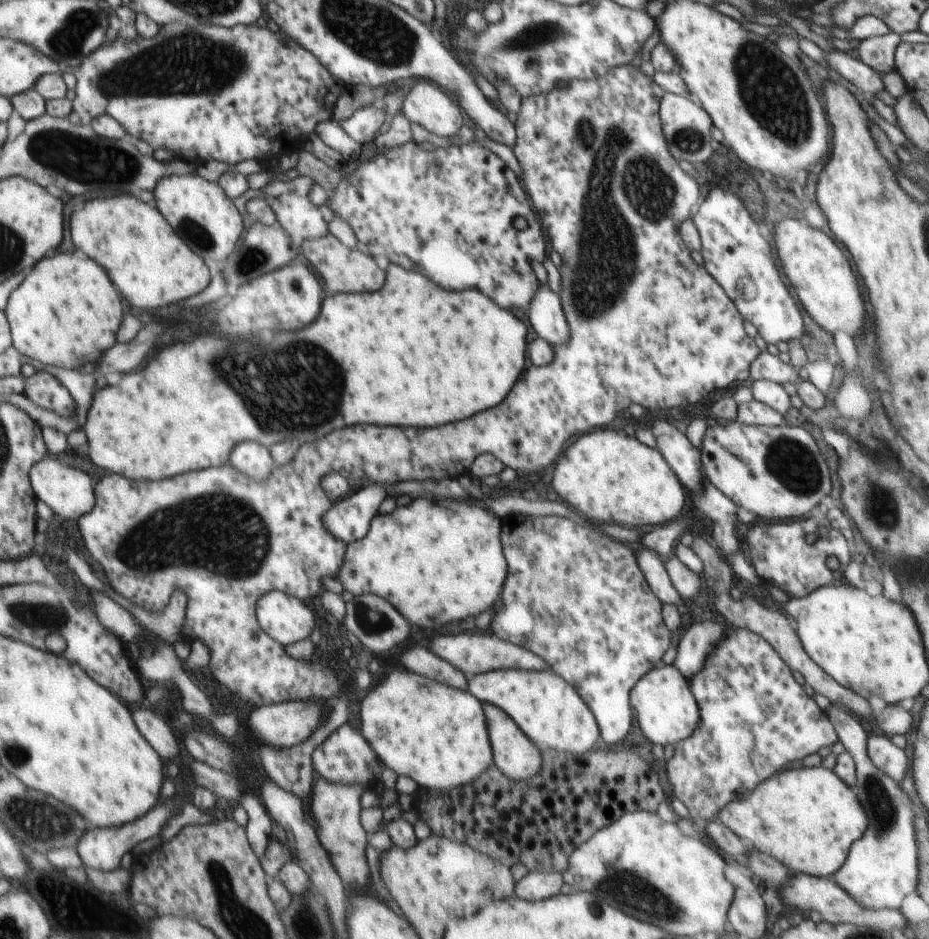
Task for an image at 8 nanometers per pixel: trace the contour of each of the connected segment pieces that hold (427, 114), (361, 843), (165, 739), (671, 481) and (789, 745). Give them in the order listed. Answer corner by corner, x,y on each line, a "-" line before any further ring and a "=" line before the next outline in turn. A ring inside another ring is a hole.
432,81
414,84
402,102
402,108
410,122
416,122
438,136
451,138
464,126
456,101
=
322,778
313,784
311,790
310,810
316,820
315,833
322,848
328,853
334,870
337,870
341,881
348,886
364,886
368,884
369,870
366,862
366,844
368,834
362,826
360,815
360,795
363,785
344,786
328,783
-
320,820
320,826
318,826
=
136,710
138,712
138,728
142,728
142,732
146,732
146,740
150,740
150,744
154,744
154,748
158,748
158,752
162,752
162,756
166,756
166,760
174,760
178,762
180,756
180,748
176,744
174,748
174,734
168,728
168,724
158,718
156,714
152,714
150,710
=
596,430
578,438
554,463
552,486
562,500
592,520
647,530
677,520
686,494
683,486
655,449
614,430
=
728,627
725,635
711,648
702,670
694,673
688,682
699,708
700,720
689,737
686,737
674,745
674,755
666,762
665,766
668,780
670,784
672,784
672,792
674,792
674,796
678,798
678,800
681,800
684,806
688,808
688,818
692,819
693,822
698,822
698,820
710,821
716,818
716,814
719,814
722,808
729,802
746,795
746,792
752,792
760,782
769,779
780,771
786,770
788,764
798,762
798,760
802,760
806,758
806,756
810,756
810,754
816,754
822,746
832,746
839,740
834,725
828,720
827,713
823,711
816,704
816,701
804,691
804,688
796,682
792,675
791,668
782,660
782,657
772,646
770,646
770,643
766,642
766,640
751,630
740,627

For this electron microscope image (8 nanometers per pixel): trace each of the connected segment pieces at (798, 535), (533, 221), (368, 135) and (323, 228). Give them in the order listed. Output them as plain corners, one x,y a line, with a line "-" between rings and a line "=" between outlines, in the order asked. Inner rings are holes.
794,520
794,522
782,522
782,524
758,524
748,530
746,542
750,550
750,560
763,582
778,586
790,598
800,598
809,595
816,589
838,584
843,580
844,569
850,562
850,550
848,542
840,532
830,532
828,538
816,536
816,520
-
834,556
838,558
840,566
831,570
826,565
826,560
=
410,141
399,147
378,150
374,159
369,159
350,176
339,177
336,188
329,192
327,206
334,211
334,217
339,216
350,224
359,243
370,246
371,256
384,255
390,263
418,270
444,290
478,288
490,300
496,300
498,306
511,311
514,308
528,310
533,294
541,287
531,262
543,263
548,258
543,226
516,173
496,153
478,143
438,147
428,152
-
515,216
526,218
526,230
514,228
=
380,100
375,103
362,107
354,112
354,115
343,122
342,128
360,146
372,143
377,133
381,130
382,123
387,120
=
286,193
270,200
271,209
274,211
277,222
291,237
296,246
302,246
304,240
317,239
328,234
328,227
324,218
320,214
318,207
306,197
299,197
291,193

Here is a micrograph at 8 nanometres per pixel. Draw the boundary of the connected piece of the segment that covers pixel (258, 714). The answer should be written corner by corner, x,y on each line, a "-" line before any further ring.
276,704
252,712
248,718
248,728
262,746
268,744
270,748
290,748
308,740
310,732
322,724
318,716
322,716
320,704

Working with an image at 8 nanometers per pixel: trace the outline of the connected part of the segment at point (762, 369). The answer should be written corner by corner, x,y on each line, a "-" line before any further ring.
768,351
760,352
750,365
749,373
752,380
766,379
781,385
800,380
799,374
795,372
790,363
784,363
783,360
768,353

